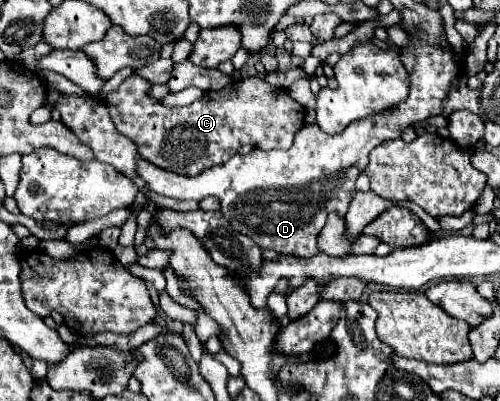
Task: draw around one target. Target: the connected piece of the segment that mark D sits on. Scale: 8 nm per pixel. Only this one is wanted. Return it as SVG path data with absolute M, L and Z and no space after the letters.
M409 37L409 45L405 45L405 49L401 49L401 61L411 75L409 77L411 93L409 93L407 101L403 101L401 105L391 107L387 111L377 111L377 115L367 115L365 119L353 121L339 135L327 135L319 129L319 125L305 125L295 135L293 147L287 151L253 149L251 153L235 155L233 159L229 159L229 163L211 167L193 179L183 177L183 175L175 175L171 171L159 169L159 167L153 167L149 161L137 157L137 175L145 181L145 187L157 195L165 195L165 197L173 197L177 200L195 201L205 199L209 195L217 197L221 201L223 217L227 221L231 221L231 225L239 233L249 235L261 249L273 249L277 253L295 255L295 257L313 257L319 253L317 235L325 227L327 215L337 213L337 215L345 217L349 203L355 195L355 179L361 171L365 171L365 167L369 163L369 151L373 151L373 147L381 145L385 139L399 139L403 127L423 123L431 117L441 115L443 113L443 99L447 97L453 79L461 77L461 73L463 73L463 63L461 61L457 63L453 59L453 45L447 41L441 45L431 45L427 41Z

